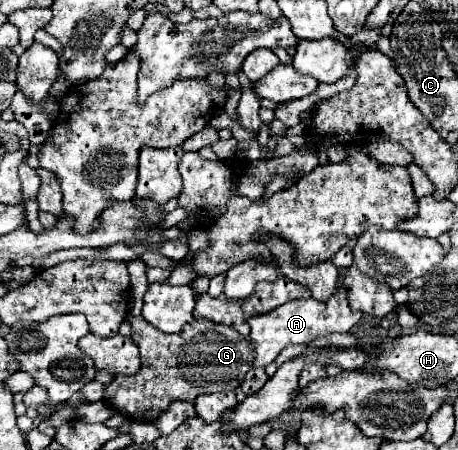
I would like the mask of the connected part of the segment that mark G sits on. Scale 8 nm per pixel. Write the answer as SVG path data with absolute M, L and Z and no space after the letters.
M128 317L128 323L132 327L132 341L140 349L142 369L136 373L136 377L114 377L114 381L104 389L104 401L120 411L122 415L134 419L134 421L154 421L162 411L168 409L172 401L194 401L200 393L214 393L214 391L232 391L240 387L244 381L244 375L250 369L252 351L248 349L248 337L242 337L236 329L218 325L208 319L194 319L184 325L180 333L166 335L160 333L160 329L152 329L144 317Z

